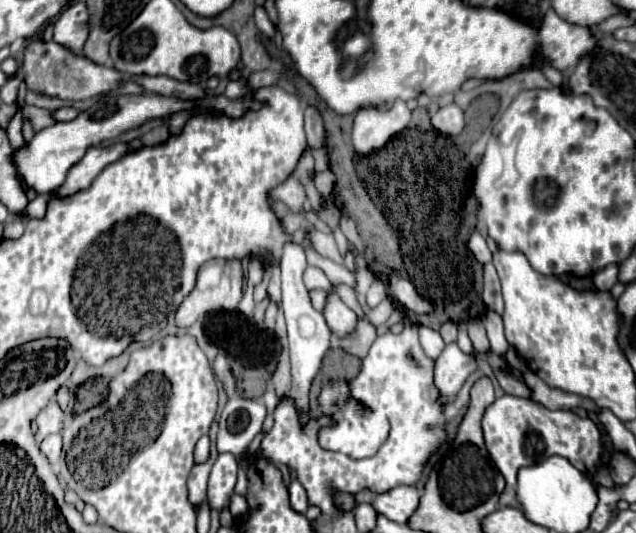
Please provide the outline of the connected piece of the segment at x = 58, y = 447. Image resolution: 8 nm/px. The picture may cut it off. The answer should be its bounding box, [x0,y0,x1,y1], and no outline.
[40,434,62,464]

